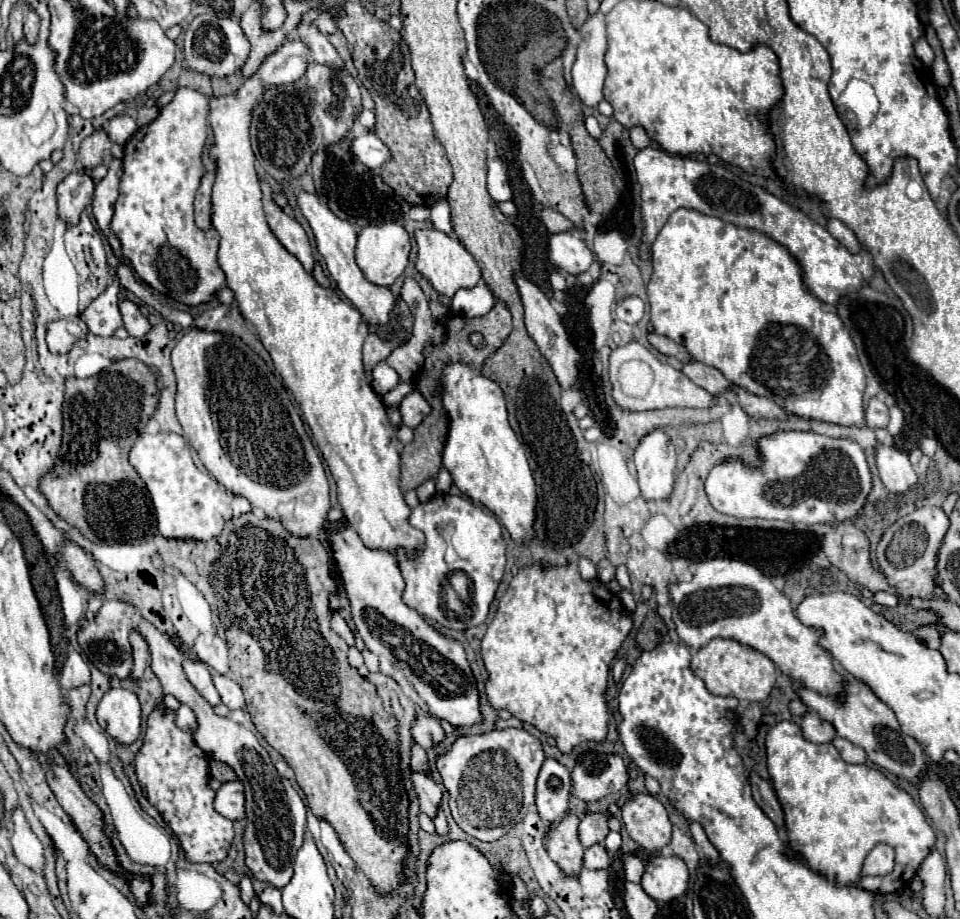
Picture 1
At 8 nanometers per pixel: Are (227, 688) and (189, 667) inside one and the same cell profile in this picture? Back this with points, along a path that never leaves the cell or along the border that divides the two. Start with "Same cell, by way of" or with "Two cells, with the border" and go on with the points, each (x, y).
Two cells, with the border (212, 672), (212, 680), (215, 684), (215, 687), (217, 688), (217, 691), (219, 692), (219, 695), (221, 696), (222, 702)

